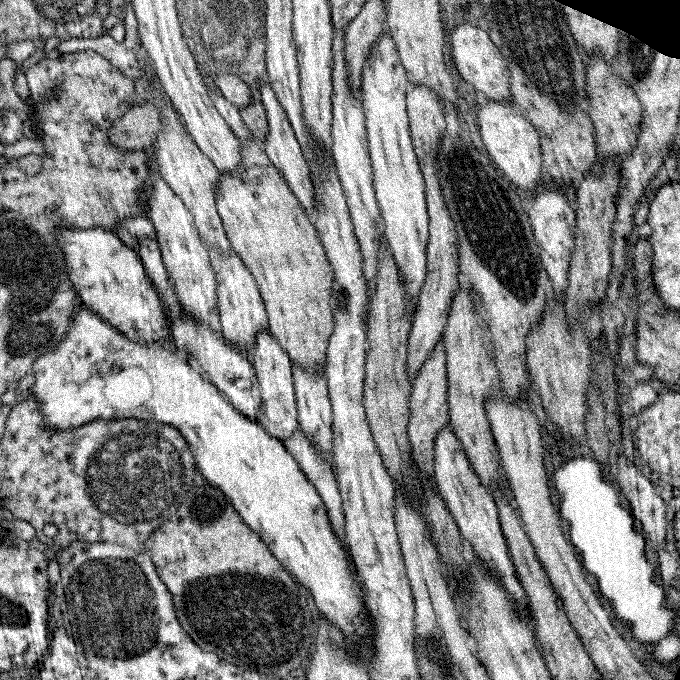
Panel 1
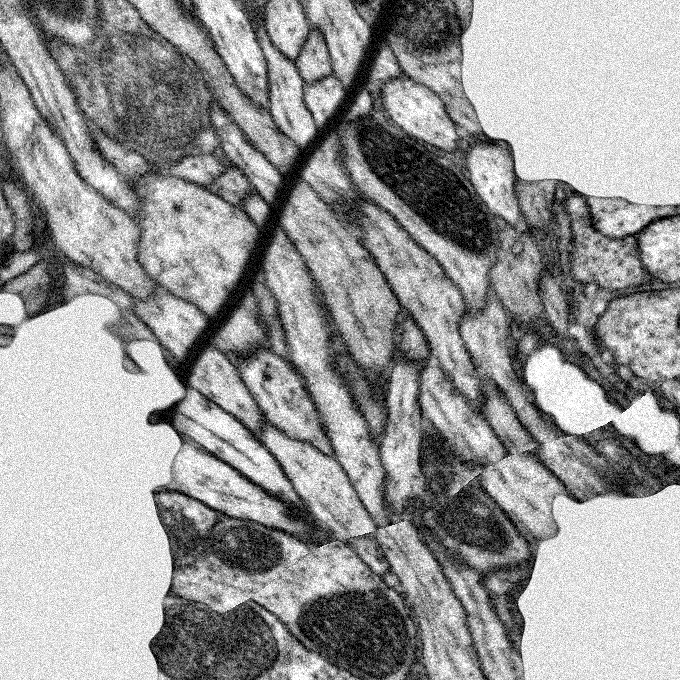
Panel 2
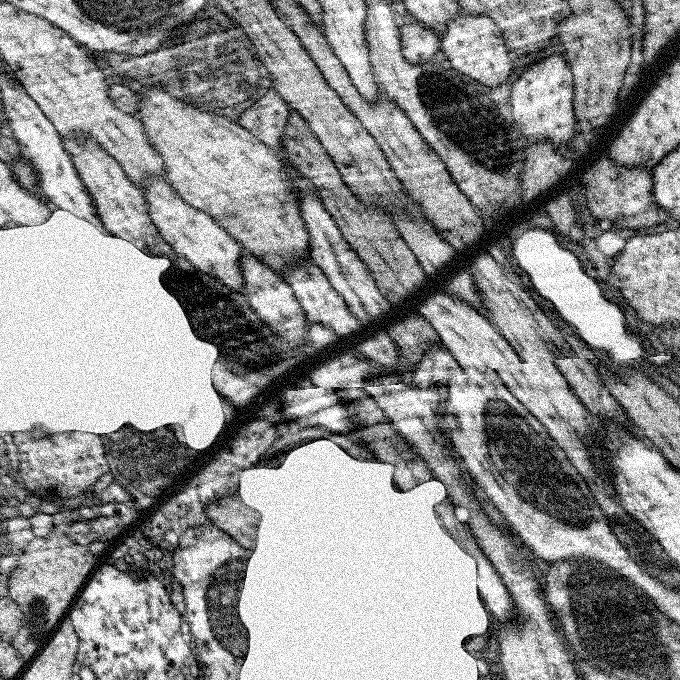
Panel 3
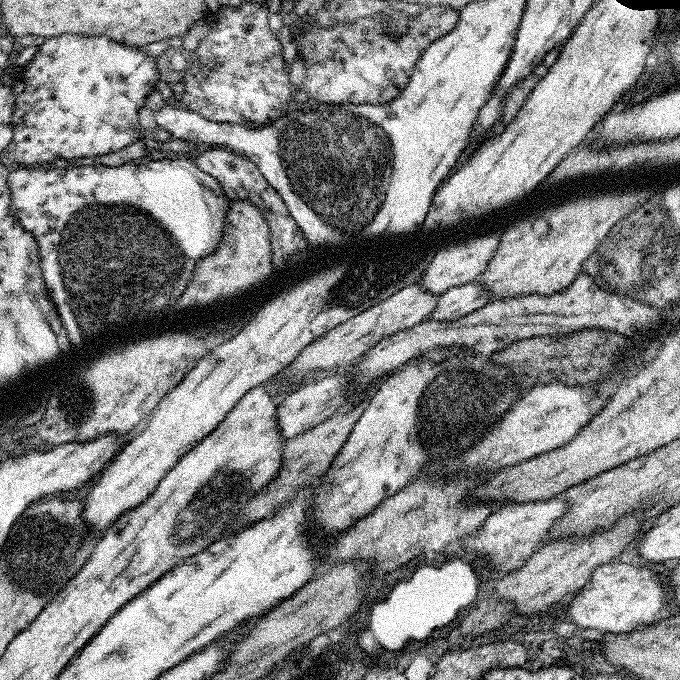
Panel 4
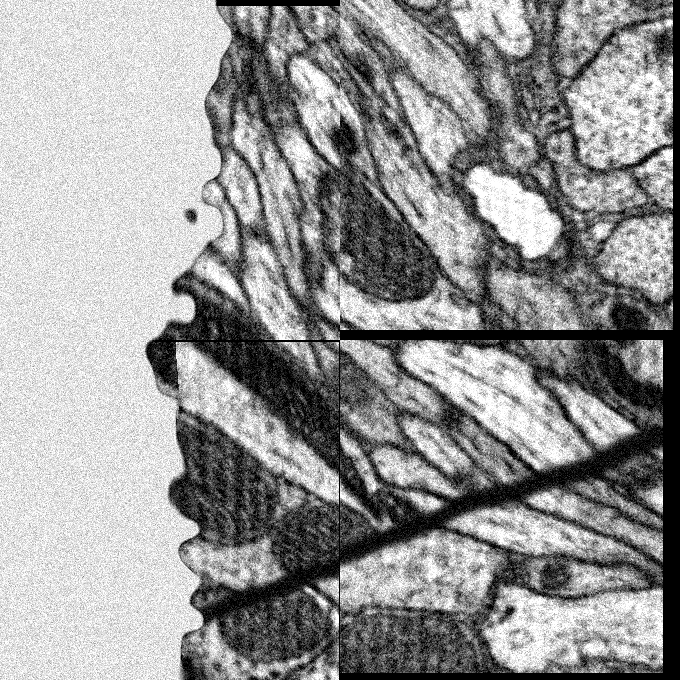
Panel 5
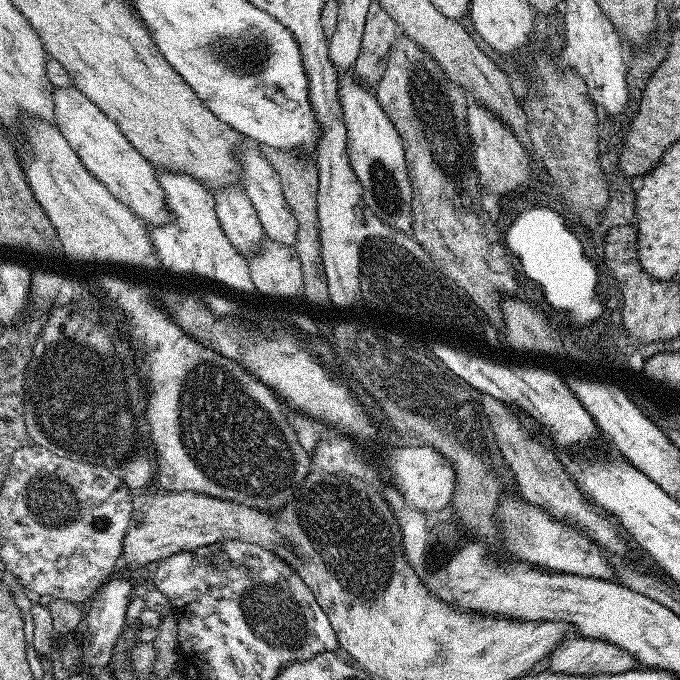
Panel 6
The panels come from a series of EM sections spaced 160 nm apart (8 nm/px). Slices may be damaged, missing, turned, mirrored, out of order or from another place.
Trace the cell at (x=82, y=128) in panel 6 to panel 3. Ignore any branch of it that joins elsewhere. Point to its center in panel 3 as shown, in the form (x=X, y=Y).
(x=193, y=235)

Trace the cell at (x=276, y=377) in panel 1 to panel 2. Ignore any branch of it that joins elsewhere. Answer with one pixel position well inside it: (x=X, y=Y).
(x=210, y=373)

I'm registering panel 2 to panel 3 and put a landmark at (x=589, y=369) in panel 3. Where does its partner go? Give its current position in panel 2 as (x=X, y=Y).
(x=510, y=441)

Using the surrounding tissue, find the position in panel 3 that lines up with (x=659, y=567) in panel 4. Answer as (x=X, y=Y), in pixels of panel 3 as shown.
(x=503, y=43)

